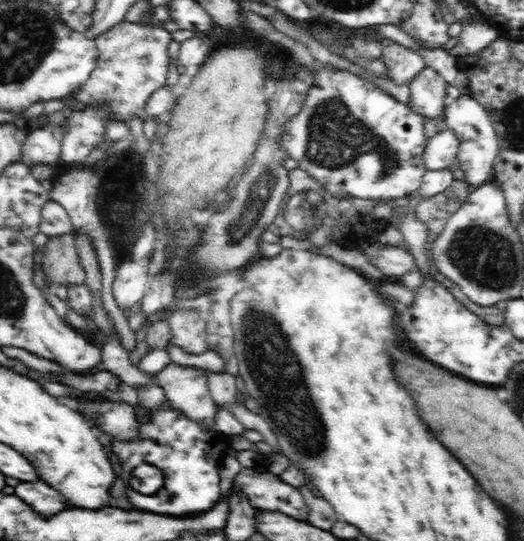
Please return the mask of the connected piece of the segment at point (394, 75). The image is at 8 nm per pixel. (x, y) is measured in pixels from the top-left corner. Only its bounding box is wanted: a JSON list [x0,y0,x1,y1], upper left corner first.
[381,41,426,85]

